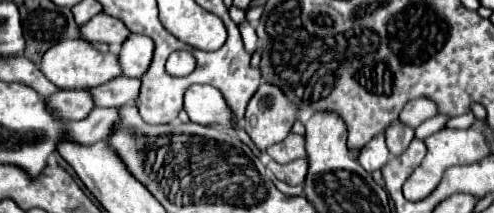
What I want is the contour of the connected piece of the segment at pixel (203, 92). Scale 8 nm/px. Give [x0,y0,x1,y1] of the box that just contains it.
[183,84,233,128]

